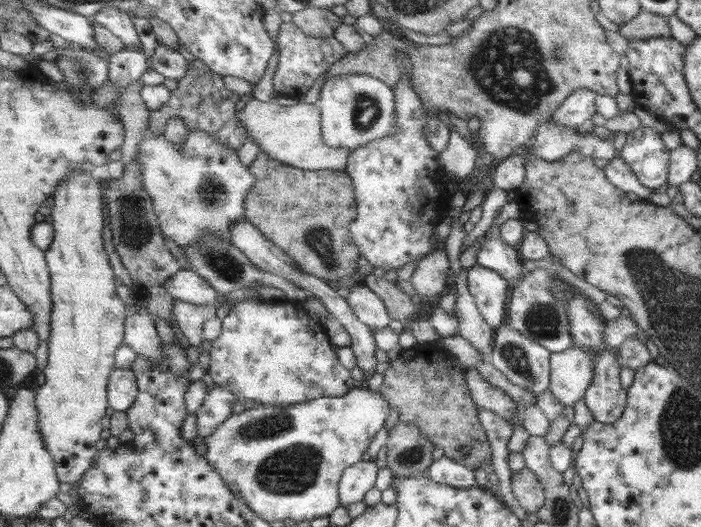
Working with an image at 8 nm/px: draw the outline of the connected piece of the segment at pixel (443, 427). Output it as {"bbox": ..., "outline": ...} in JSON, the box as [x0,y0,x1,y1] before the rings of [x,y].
{"bbox":[380,342,491,471],"outline":[[[437,342],[433,343],[420,343],[413,346],[411,350],[403,349],[400,357],[393,362],[390,362],[387,370],[383,372],[383,382],[380,387],[380,393],[384,396],[385,400],[390,402],[390,410],[392,413],[392,420],[400,419],[407,424],[413,424],[415,428],[419,429],[421,434],[425,436],[437,447],[444,451],[444,455],[459,464],[464,464],[467,468],[483,468],[486,471],[487,466],[491,464],[491,448],[489,448],[489,442],[487,442],[487,436],[481,428],[481,424],[477,422],[477,412],[475,412],[475,403],[469,398],[469,389],[465,380],[465,367],[457,361],[457,352],[448,352],[445,348],[439,347]]]}

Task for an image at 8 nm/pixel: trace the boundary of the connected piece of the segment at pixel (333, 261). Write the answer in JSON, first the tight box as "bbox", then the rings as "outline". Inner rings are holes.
{"bbox":[246,152,362,283],"outline":[[[261,152],[249,167],[257,180],[246,196],[246,220],[287,252],[305,273],[332,283],[339,278],[355,276],[357,268],[360,268],[362,252],[350,231],[350,224],[356,220],[359,211],[352,176],[343,170],[311,171],[295,168],[271,158],[266,152]]]}

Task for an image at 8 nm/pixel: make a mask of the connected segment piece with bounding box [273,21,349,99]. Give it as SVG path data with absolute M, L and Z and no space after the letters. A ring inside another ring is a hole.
M292 21L282 22L277 37L279 58L278 67L273 76L273 86L278 94L282 96L301 98L317 78L323 73L328 73L332 65L349 54L343 44L334 37L311 37L307 36Z

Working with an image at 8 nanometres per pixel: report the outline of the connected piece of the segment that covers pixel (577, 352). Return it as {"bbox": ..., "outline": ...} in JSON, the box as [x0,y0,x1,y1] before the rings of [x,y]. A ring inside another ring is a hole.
{"bbox":[547,345,597,406],"outline":[[[578,345],[549,353],[547,389],[562,406],[573,406],[585,392],[593,378],[593,361],[597,353]]]}

